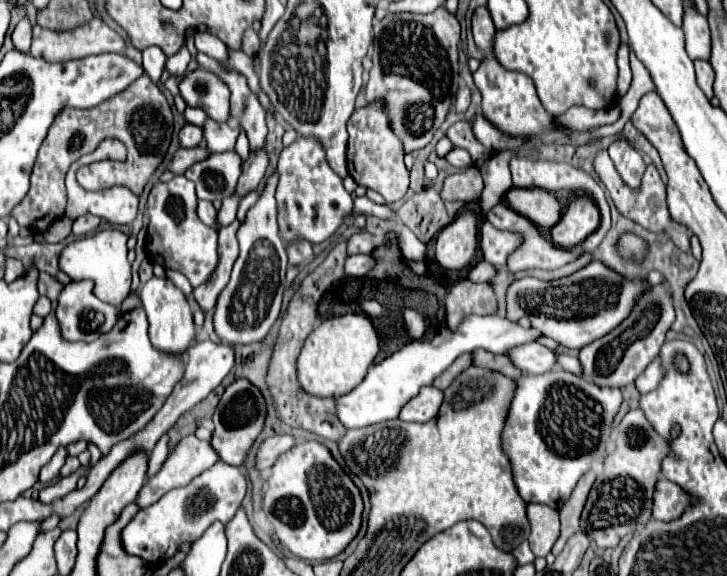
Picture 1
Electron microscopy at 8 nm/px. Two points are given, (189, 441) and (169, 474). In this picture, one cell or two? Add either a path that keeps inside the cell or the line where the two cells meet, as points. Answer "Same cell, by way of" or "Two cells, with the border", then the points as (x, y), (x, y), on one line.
Same cell, by way of (181, 459)

